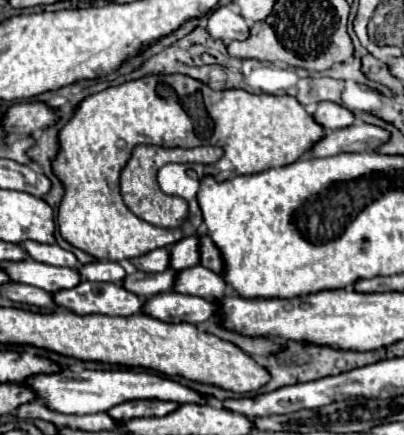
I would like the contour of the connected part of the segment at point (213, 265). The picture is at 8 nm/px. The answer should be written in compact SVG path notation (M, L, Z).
M198 227L198 235L202 239L202 265L212 269L214 273L218 275L224 275L224 259L222 259L222 253L220 249L216 247L216 243L206 235L206 229Z

